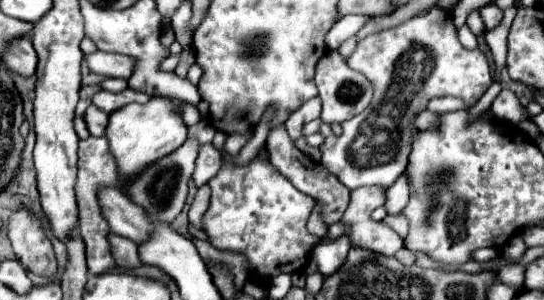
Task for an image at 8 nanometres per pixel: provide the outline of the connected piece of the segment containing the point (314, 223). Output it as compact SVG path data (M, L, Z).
M316 204L314 209L312 209L312 213L310 214L306 225L308 233L310 233L310 235L314 235L314 237L318 237L318 239L320 239L320 237L324 237L324 235L326 235L326 231L328 231L328 229L326 229L326 225L322 223L321 213L322 208L320 205Z

